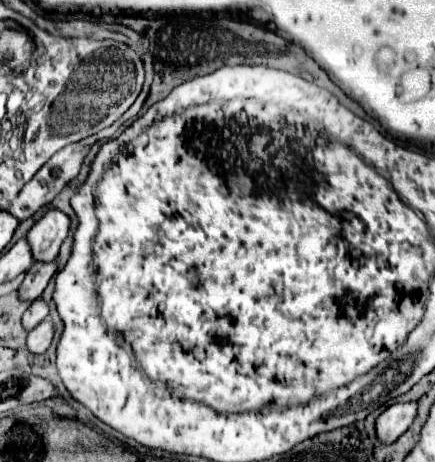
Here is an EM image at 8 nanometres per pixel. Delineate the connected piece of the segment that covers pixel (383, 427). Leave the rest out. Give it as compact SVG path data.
M406 402L406 404L392 404L388 406L378 418L376 418L376 438L382 444L392 444L396 442L412 424L416 414L416 402Z

